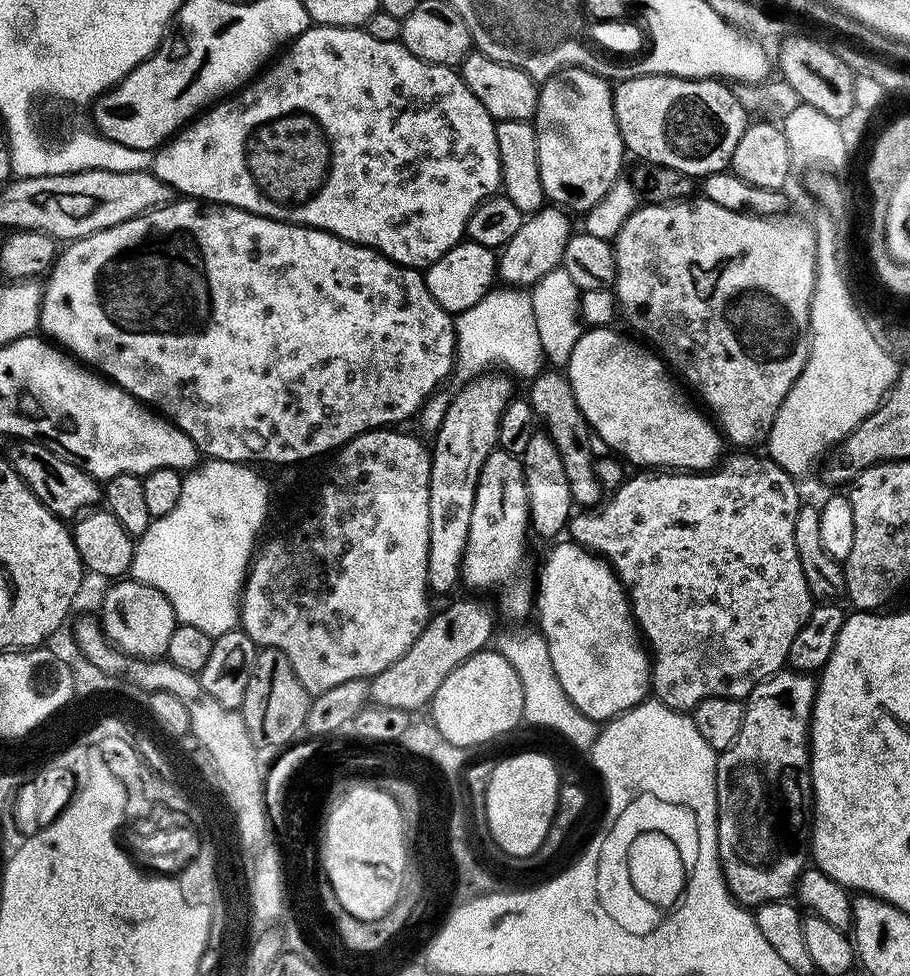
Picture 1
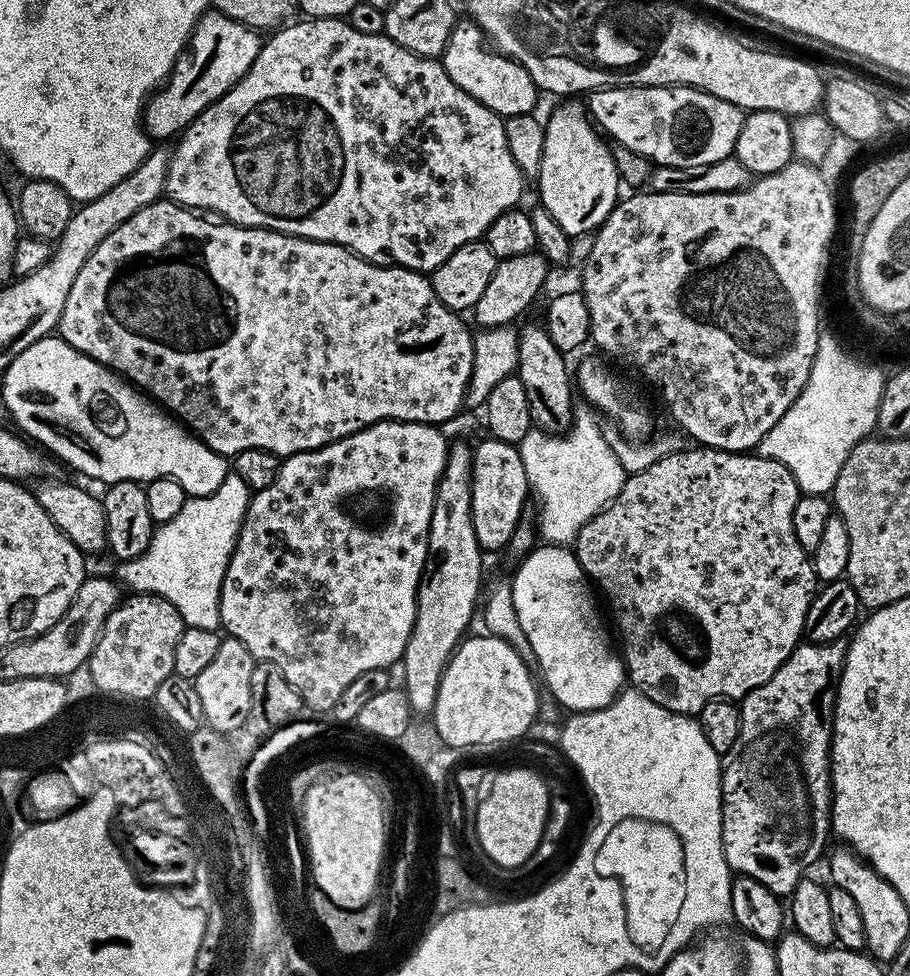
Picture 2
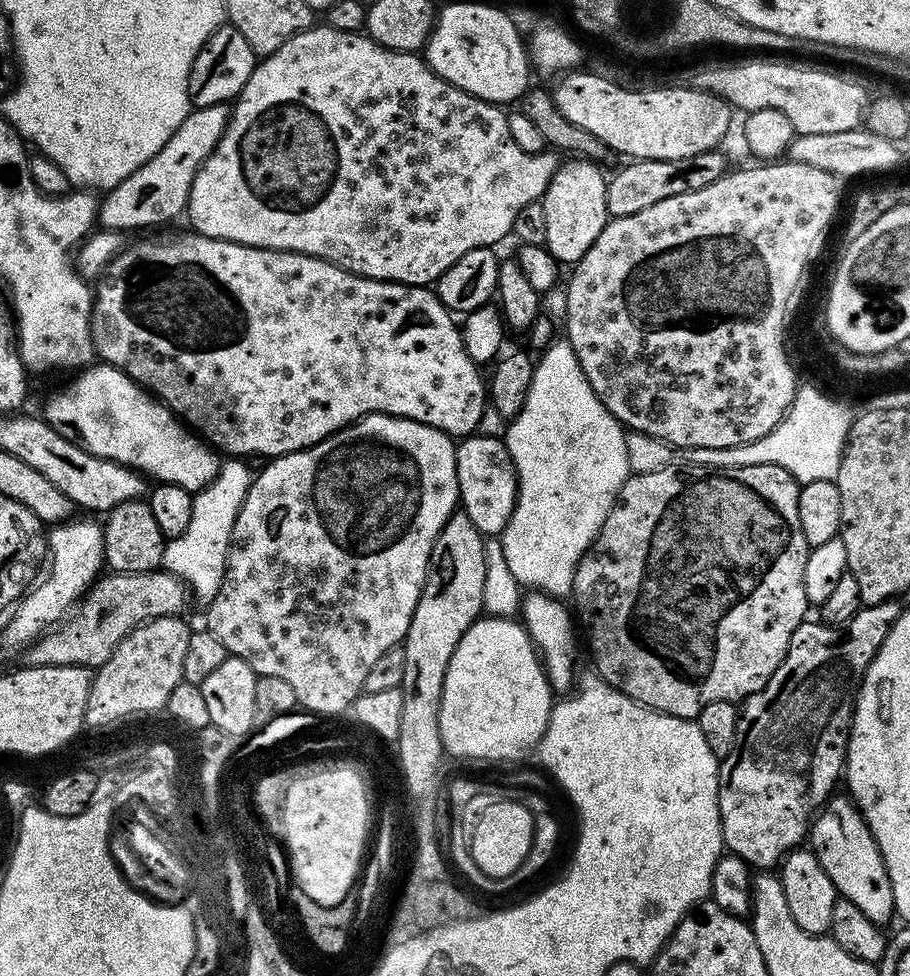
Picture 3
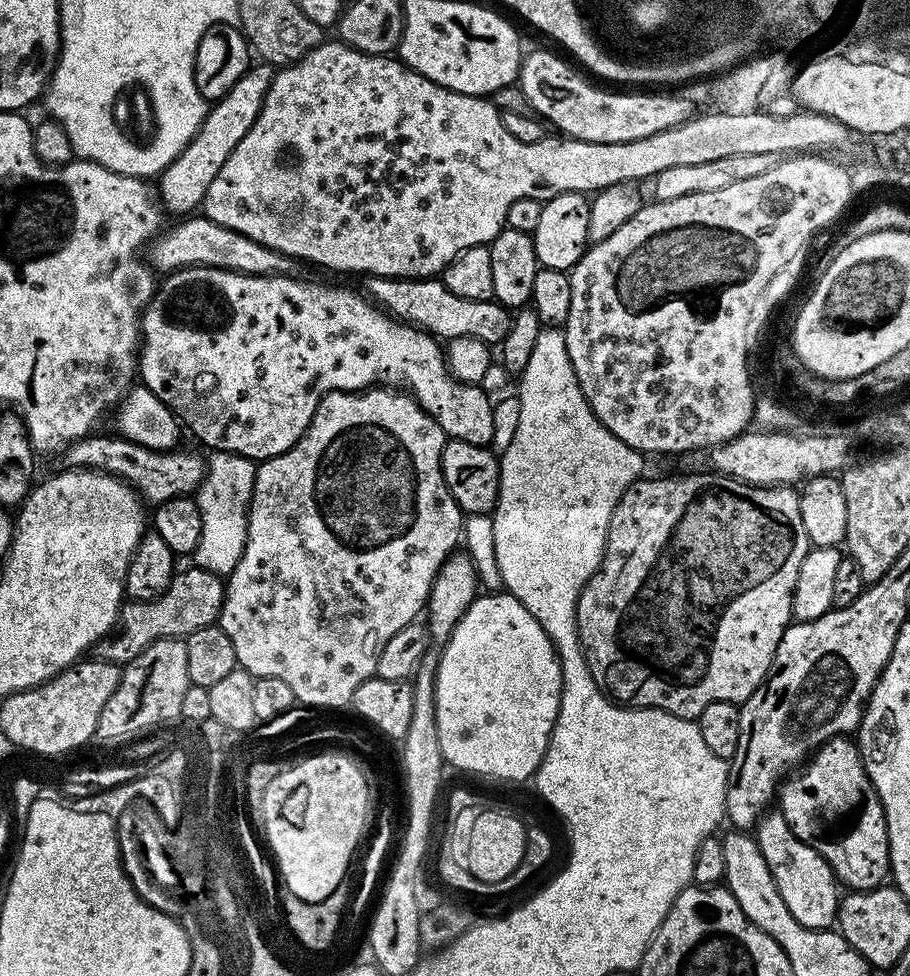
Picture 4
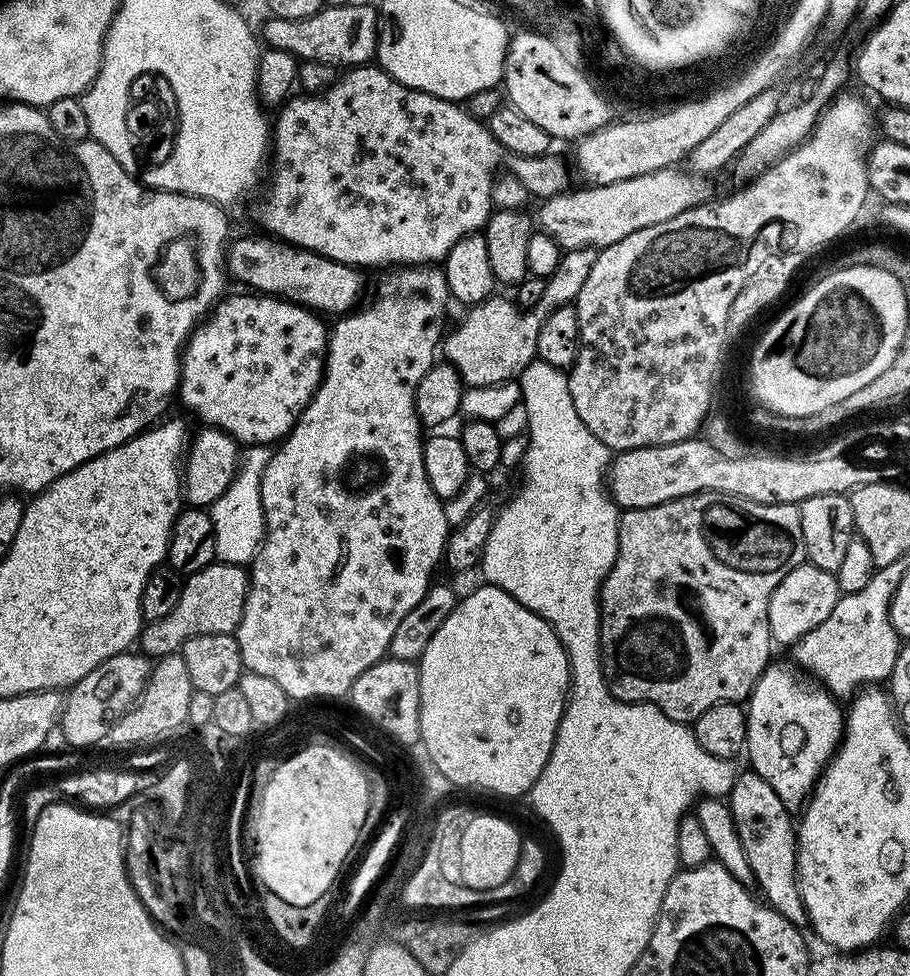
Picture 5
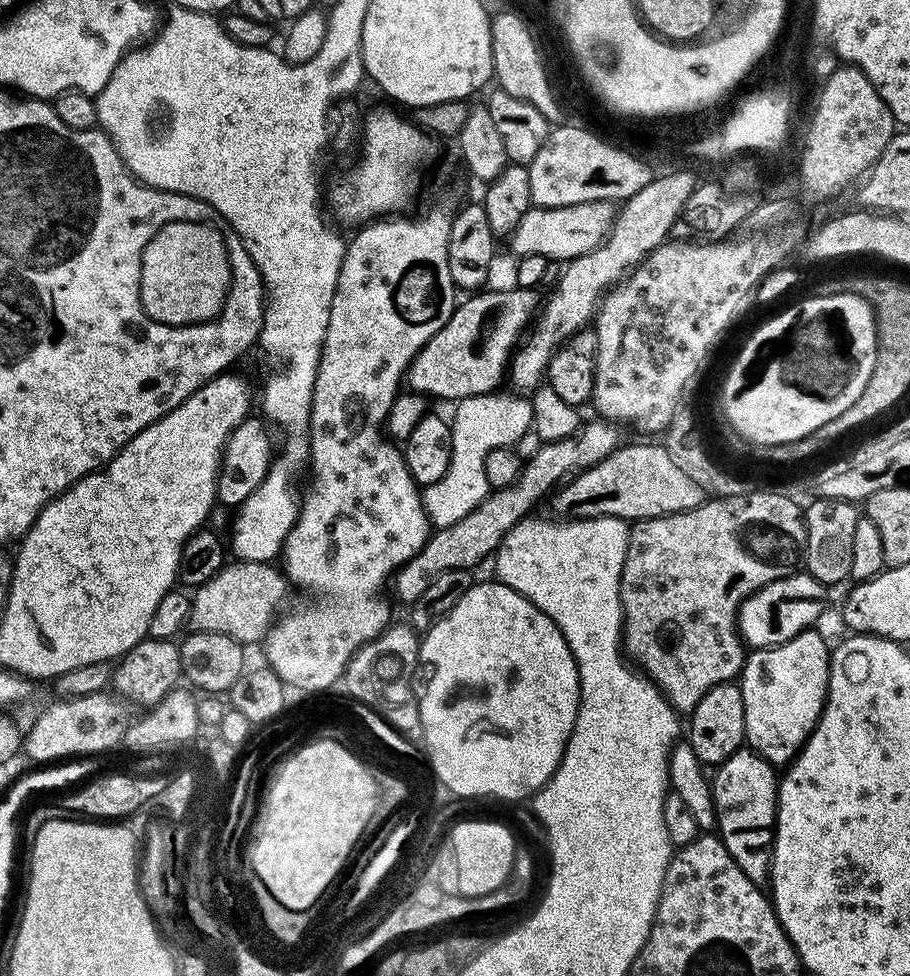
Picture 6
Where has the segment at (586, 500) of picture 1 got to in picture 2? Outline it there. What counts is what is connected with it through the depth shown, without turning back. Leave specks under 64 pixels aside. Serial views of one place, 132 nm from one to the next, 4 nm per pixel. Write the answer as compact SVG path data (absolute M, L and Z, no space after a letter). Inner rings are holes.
M528 324L518 332L517 356L515 375L522 378L522 387L526 390L526 399L530 402L530 418L537 429L551 434L561 434L567 432L572 425L574 401L572 402L572 388L574 392L574 378L570 373L570 364L566 361L565 353L560 352L558 346L551 341L550 334L545 325Z

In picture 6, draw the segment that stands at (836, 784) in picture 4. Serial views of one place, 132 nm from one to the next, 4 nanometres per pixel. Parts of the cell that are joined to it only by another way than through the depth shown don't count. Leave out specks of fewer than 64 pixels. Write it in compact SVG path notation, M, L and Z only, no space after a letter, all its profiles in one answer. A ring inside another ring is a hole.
M816 630L799 632L794 638L772 648L758 648L747 653L738 683L742 690L742 710L746 714L744 738L747 747L766 758L774 766L787 766L796 759L810 734L820 721L828 697L828 661L830 644Z

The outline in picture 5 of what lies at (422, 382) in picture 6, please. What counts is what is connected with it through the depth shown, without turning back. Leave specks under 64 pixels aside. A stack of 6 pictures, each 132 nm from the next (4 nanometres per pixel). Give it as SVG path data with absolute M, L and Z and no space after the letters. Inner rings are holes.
M569 248L560 257L560 267L547 277L548 285L542 298L530 309L522 310L511 299L503 300L499 294L493 295L483 304L473 304L460 320L456 329L447 333L442 344L442 352L447 363L453 364L460 372L465 385L477 388L491 384L505 384L507 380L516 380L532 361L537 359L536 347L538 334L544 325L544 319L555 308L563 304L572 304L578 290L586 283L590 269L596 261L595 248Z

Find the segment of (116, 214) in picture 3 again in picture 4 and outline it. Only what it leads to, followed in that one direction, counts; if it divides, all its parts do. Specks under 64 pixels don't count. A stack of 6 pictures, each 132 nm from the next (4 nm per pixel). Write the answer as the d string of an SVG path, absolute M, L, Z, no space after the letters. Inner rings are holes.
M253 63L242 79L222 99L215 101L207 109L196 137L188 143L186 150L182 150L180 157L170 162L170 166L166 166L158 177L158 196L169 213L192 214L203 205L206 190L210 190L210 182L218 178L222 162L230 158L234 146L238 146L238 142L246 138L246 130L254 126L254 118L258 118L262 110L262 102L272 84L273 75L273 65Z

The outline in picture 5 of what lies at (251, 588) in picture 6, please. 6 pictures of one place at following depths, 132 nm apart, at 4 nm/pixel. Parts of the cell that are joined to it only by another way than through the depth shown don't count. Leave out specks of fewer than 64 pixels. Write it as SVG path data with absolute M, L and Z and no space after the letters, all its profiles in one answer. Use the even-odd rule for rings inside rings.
M213 562L184 580L182 598L178 606L166 618L158 618L145 623L140 629L138 648L149 658L175 656L180 647L198 634L235 633L242 612L246 606L246 594L250 576L239 564Z

